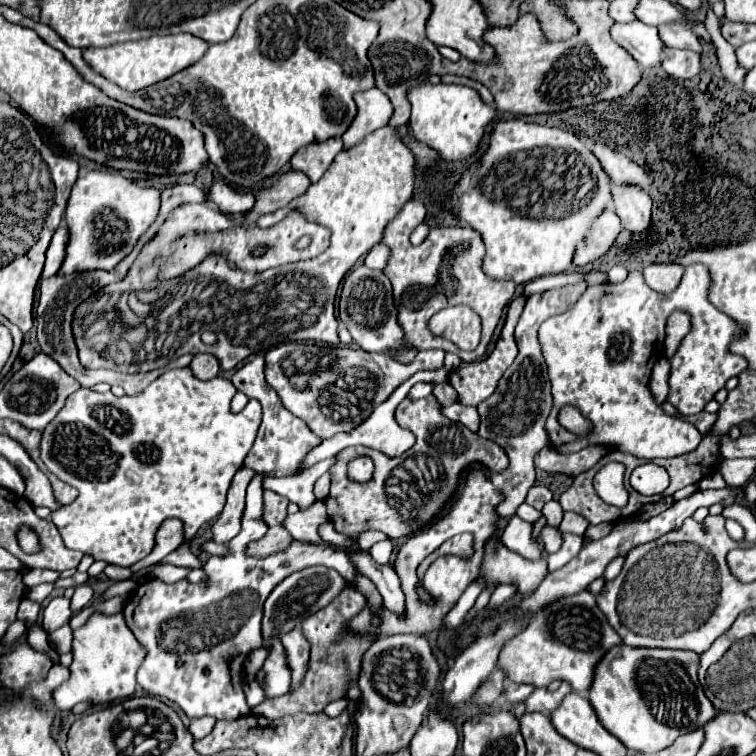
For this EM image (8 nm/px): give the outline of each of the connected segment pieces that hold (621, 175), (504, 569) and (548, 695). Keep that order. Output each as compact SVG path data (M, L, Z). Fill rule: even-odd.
M595 143L591 147L591 153L595 153L595 157L601 161L603 171L609 175L611 183L615 183L615 185L633 183L633 185L639 185L645 191L651 187L651 183L653 183L651 175L645 173L639 165L635 165L625 155L609 149L607 145L599 145L599 143Z
M493 537L485 547L481 575L487 577L487 585L515 583L519 587L519 595L529 595L545 579L547 561L525 559L523 555L501 545L497 537Z
M563 683L557 691L547 691L547 689L535 689L535 693L531 693L529 703L527 703L527 711L539 711L543 715L549 715L559 703L561 699L571 691L571 685Z

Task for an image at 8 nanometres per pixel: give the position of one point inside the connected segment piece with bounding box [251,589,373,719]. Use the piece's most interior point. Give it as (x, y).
(335, 659)

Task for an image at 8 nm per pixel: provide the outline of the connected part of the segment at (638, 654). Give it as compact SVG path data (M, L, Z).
M623 643L595 667L589 701L603 727L625 747L659 753L679 735L695 731L715 717L715 707L699 685L697 669L699 655L693 651L629 647Z

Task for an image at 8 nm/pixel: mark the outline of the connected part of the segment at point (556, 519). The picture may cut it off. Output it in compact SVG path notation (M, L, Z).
M549 501L549 503L543 507L543 515L547 517L549 525L557 529L559 523L561 523L561 517L563 517L563 509L561 509L561 505L559 505L557 501Z

